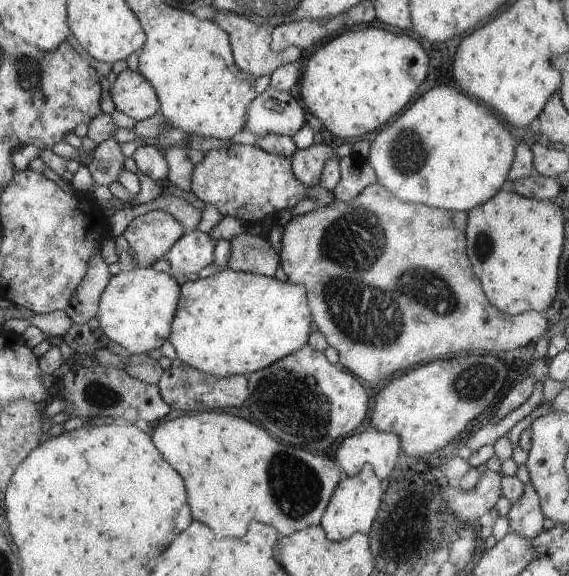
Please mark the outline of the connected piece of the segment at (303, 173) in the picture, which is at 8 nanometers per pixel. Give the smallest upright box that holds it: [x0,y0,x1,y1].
[291,141,335,187]

